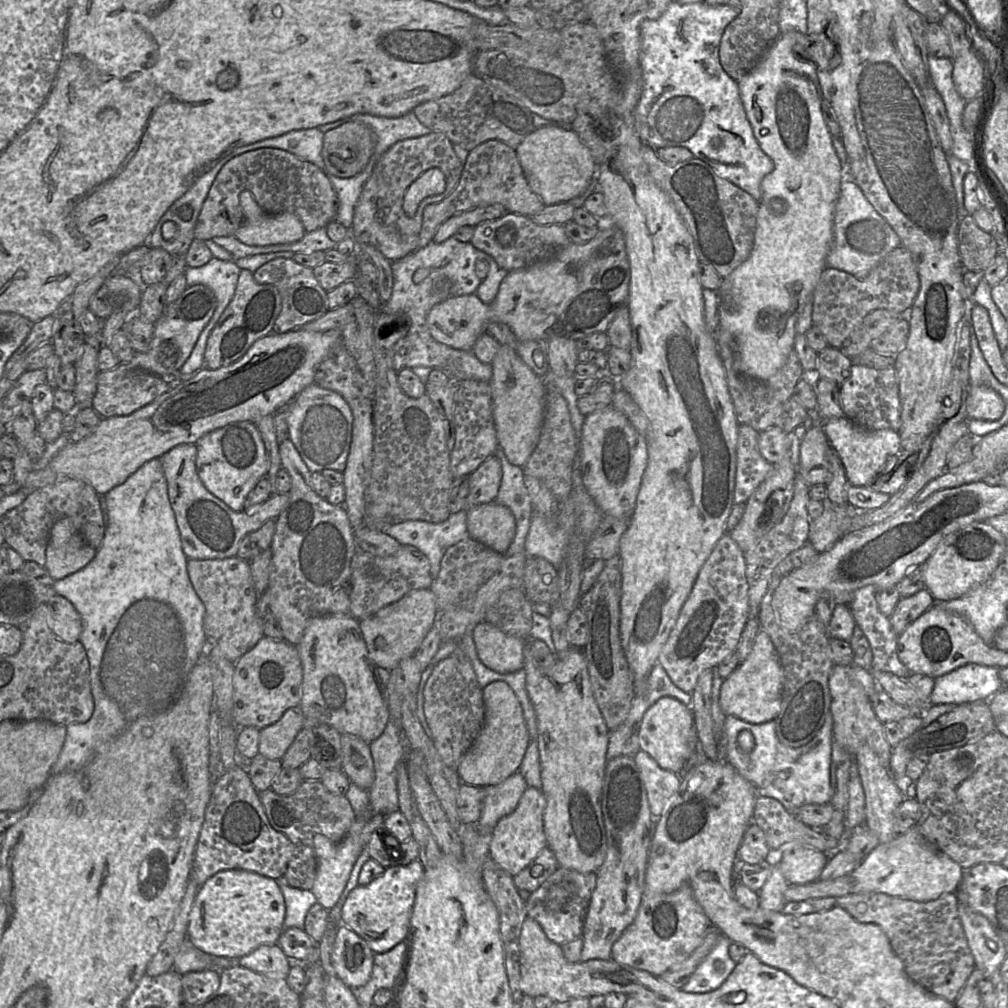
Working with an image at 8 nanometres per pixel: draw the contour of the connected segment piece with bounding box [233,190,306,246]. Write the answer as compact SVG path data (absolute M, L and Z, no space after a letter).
M247 190L240 193L239 203L244 222L233 236L246 245L291 243L300 240L306 232L296 215L288 212L266 213Z

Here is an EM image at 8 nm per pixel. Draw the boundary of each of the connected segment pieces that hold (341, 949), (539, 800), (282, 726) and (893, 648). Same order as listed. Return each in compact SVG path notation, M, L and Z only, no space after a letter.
M344 924L339 925L333 951L335 974L351 989L365 985L372 974L374 952Z
M528 787L515 810L499 820L492 832L489 854L491 859L512 876L530 864L547 846L543 829L546 798L541 789Z
M299 708L288 709L277 722L260 730L259 754L270 760L281 760L303 724L304 715Z
M873 585L857 589L848 607L870 644L873 655L870 671L890 672L906 680L911 673L898 658L898 635L892 629L890 618L878 608L877 592Z

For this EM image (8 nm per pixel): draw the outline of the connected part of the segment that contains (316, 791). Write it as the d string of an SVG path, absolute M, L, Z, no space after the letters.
M303 781L290 795L280 795L268 789L259 792L259 797L271 826L283 833L293 844L293 854L284 878L293 888L311 890L317 872L314 836L322 834L334 842L345 838L356 818L349 800L346 796L329 792L321 781Z

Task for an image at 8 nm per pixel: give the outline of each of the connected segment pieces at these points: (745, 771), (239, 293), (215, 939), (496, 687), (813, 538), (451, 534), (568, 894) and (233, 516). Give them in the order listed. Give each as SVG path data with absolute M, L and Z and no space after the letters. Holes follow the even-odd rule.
M830 711L815 737L801 747L791 748L783 745L777 738L775 721L752 724L735 716L726 716L719 740L722 759L755 785L759 796L774 798L791 812L795 812L805 804L830 802L832 797L831 752L834 740L833 717ZM743 730L749 730L755 738L755 747L749 753L742 751L738 746L737 738Z
M242 269L235 294L212 329L204 353L204 367L218 369L239 360L258 339L273 333L276 318L281 312L281 297L277 288L259 284L253 272Z
M242 869L217 872L198 889L188 917L187 938L203 952L240 959L262 945L277 944L285 918L285 901L277 881Z
M505 681L483 688L484 725L458 767L461 781L474 786L494 786L519 771L530 737L523 709L513 689Z
M825 500L822 514L815 520L810 520L808 543L810 543L818 553L826 551L844 535L849 533L852 519L862 512L866 511L860 511L848 502L843 505L835 505Z
M467 509L451 513L441 523L408 520L387 527L383 532L401 545L412 545L427 556L430 572L437 577L445 551L462 540L470 538L467 530Z
M558 867L537 890L528 895L525 900L527 916L537 921L548 939L560 946L581 937L596 880L595 872L584 874Z
M195 443L180 444L159 459L167 481L168 496L180 533L182 550L188 559L224 559L235 557L240 541L244 536L258 530L265 522L275 520L289 501L289 492L272 494L264 503L242 511L233 511L223 501L212 495L201 482L196 470L197 445Z

